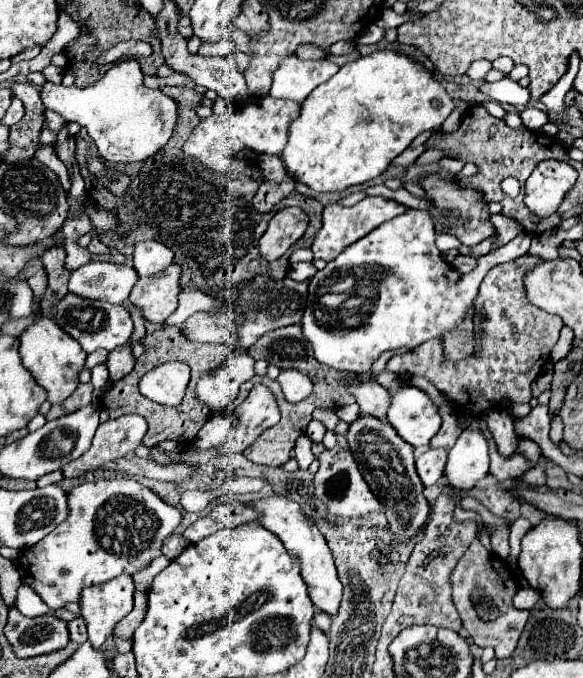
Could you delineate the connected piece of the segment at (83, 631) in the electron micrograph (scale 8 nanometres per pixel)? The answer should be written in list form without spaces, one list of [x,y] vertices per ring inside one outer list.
[[[75,617],[73,621],[69,621],[67,627],[69,627],[71,641],[75,641],[77,645],[81,645],[81,643],[87,641],[87,627],[85,627],[85,621],[81,617]]]

